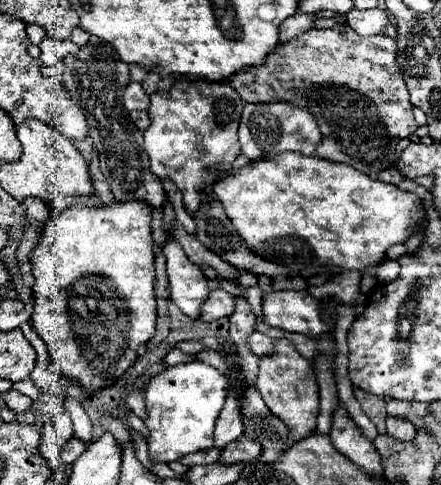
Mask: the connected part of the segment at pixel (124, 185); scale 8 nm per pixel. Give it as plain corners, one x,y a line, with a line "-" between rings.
96,36
90,38
90,42
80,48
78,54
72,54
64,60
66,70
62,74
64,78
64,86
68,88
70,96
74,102
84,100
84,116
90,124
90,138
96,142
98,146
98,154
100,154
100,170
104,174
104,178
108,180
114,198
118,202
126,202
126,200
142,200
148,202
148,206
152,208
152,238
156,246
164,246
170,238
174,238
182,250
186,252
186,256
198,264
198,266
212,266
218,270
220,278
228,284
236,284
236,274
238,270
234,266
230,266
228,262
220,260
220,256
216,256
214,252
208,252
208,248
204,248
204,244
200,244
194,236
186,234
186,230
182,228
182,224
176,220
172,224
170,230
164,228
162,222
162,210
166,204
166,192
160,184
160,180
156,180
156,176
150,172
150,160
148,154
144,152
144,140
142,140
142,132
134,126
134,122
130,120
124,108
124,88
130,84
130,70
128,64
124,64
118,56
118,52
108,46
106,42
100,42

